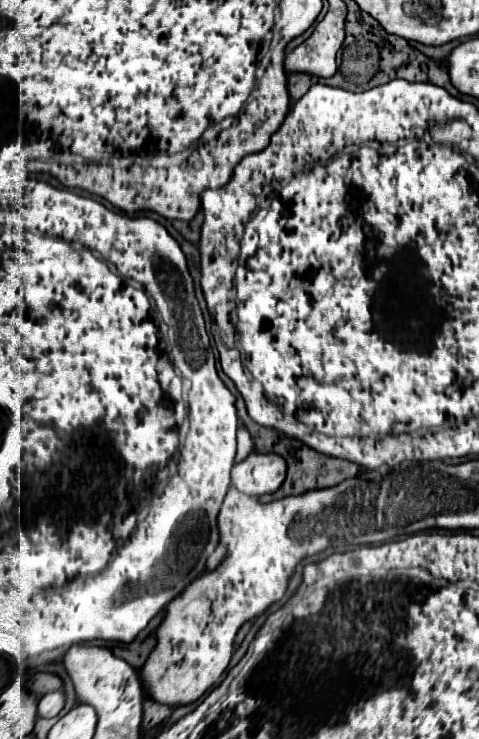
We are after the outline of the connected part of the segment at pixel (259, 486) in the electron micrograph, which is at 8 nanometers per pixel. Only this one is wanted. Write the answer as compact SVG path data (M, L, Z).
M249 454L231 470L233 486L247 496L273 494L285 480L285 462L275 454Z

